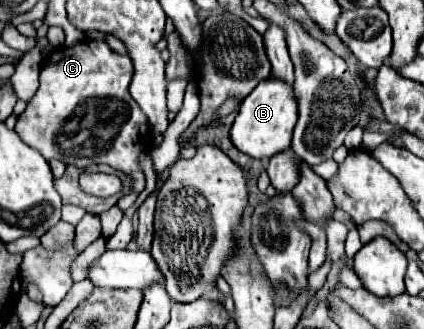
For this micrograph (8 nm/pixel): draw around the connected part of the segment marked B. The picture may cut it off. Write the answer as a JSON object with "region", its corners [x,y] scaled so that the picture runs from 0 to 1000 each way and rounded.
{"region":[[[637,237],[627,249],[613,249],[571,304],[571,316],[561,328],[561,353],[547,377],[542,426],[566,462],[575,462],[594,480],[632,486],[632,480],[651,474],[656,462],[670,462],[684,450],[693,377],[698,377],[698,310],[689,304],[689,267],[670,267],[670,255]]]}

